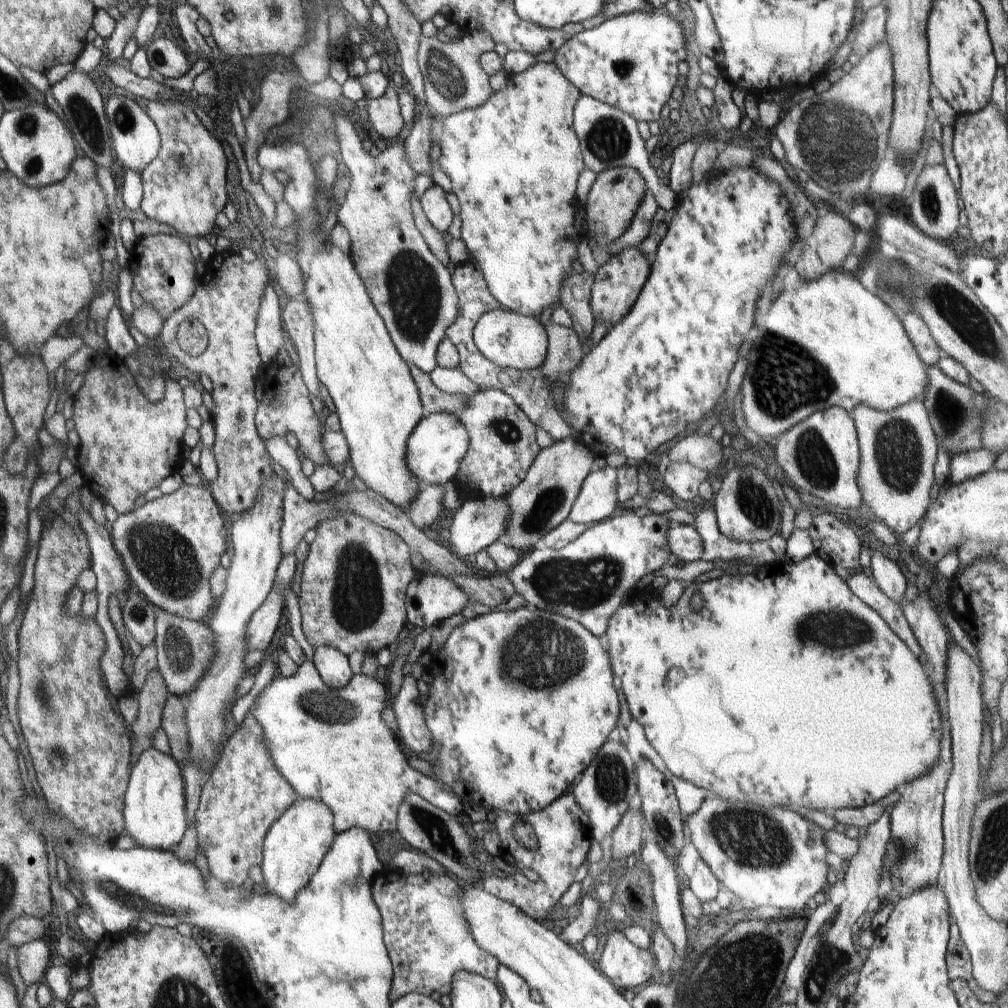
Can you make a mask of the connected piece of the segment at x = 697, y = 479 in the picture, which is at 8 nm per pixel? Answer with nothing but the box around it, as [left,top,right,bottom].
[663,462,708,502]

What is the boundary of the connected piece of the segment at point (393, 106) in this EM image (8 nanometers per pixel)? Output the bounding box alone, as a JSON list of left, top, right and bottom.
[367,84,406,138]

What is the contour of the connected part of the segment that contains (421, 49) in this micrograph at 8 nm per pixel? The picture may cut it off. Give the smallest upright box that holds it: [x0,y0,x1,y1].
[417,30,493,117]

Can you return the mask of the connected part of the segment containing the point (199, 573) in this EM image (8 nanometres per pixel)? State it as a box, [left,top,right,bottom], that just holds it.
[111,484,229,621]

